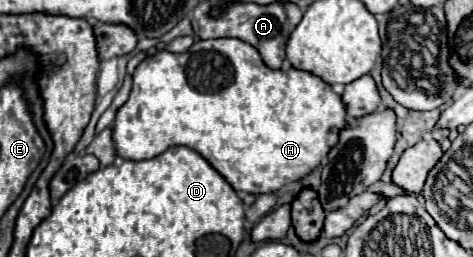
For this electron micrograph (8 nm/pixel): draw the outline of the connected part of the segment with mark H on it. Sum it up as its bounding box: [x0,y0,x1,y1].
[113,38,347,194]

